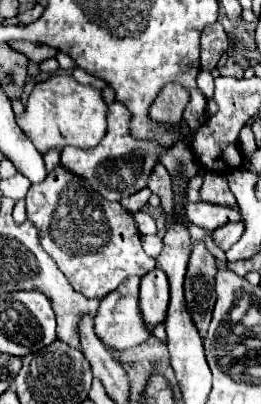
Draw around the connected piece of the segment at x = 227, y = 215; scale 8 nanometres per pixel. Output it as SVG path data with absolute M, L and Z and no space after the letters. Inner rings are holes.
M190 202L186 208L188 220L204 230L216 230L226 222L238 222L240 212L238 208L220 208L220 204L206 204L206 202Z

